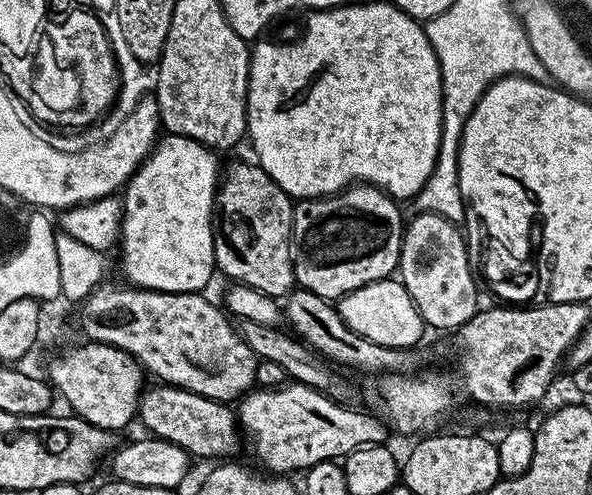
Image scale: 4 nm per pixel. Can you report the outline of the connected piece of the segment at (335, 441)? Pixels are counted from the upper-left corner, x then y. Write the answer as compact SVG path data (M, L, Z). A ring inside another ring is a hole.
M301 382L275 388L256 388L238 402L239 429L243 437L252 441L252 450L265 466L263 469L276 476L291 475L291 470L303 472L319 462L343 459L345 454L360 446L385 445L389 441L390 430L377 418L363 414L360 408L340 406Z

